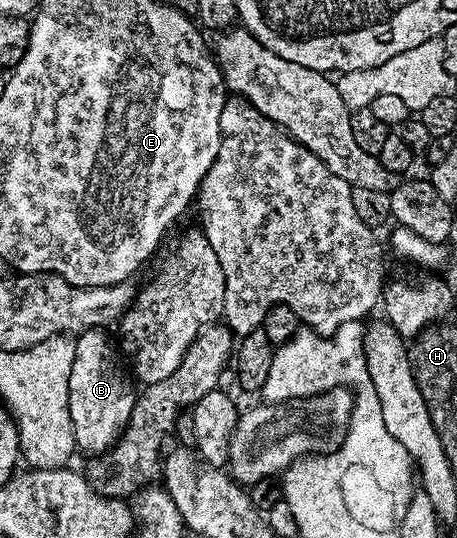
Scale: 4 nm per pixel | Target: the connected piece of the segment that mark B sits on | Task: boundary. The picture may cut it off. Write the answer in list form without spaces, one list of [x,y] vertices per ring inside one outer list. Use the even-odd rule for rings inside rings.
[[[103,328],[85,329],[74,341],[74,359],[70,367],[68,384],[68,410],[76,448],[81,454],[83,452],[92,453],[88,455],[107,453],[116,444],[116,440],[124,432],[124,427],[134,411],[138,396],[137,390],[132,390],[133,382],[125,366],[123,364],[120,366],[116,362],[117,346],[104,333],[107,332]]]

